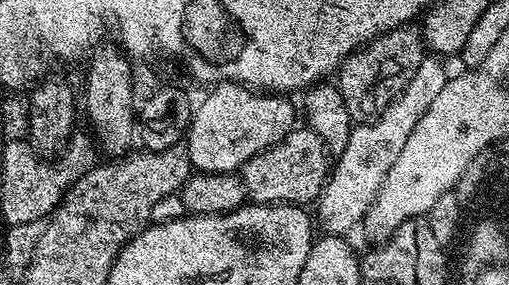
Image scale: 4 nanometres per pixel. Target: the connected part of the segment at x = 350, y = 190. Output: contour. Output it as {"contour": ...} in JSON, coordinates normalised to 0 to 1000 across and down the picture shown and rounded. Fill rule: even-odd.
{"contour":[[[831,196],[825,235],[817,235],[817,263],[809,263],[802,305],[790,312],[766,372],[735,425],[703,432],[690,449],[684,502],[662,547],[621,709],[621,789],[635,821],[686,821],[686,804],[701,793],[731,726],[762,600],[770,600],[770,572],[778,572],[786,530],[794,530],[794,502],[802,502],[809,446],[817,446],[817,432],[825,432],[825,404],[849,375],[849,347],[872,319],[880,253],[861,214],[866,211],[859,196]]]}

